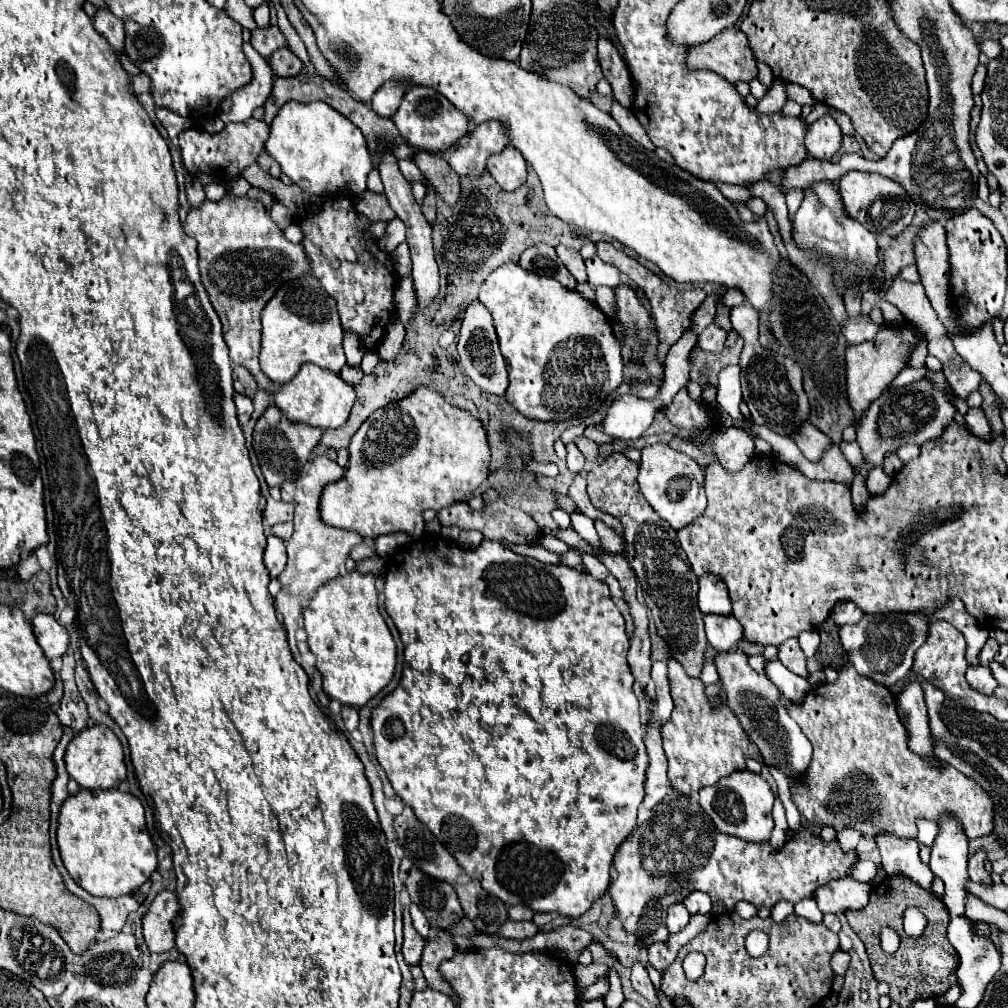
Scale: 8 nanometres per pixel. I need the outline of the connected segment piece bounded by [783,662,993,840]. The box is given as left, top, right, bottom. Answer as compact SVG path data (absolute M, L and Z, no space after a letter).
M851 662L843 666L837 682L821 684L809 690L803 702L795 704L783 698L787 714L801 726L803 734L813 744L813 758L803 778L789 778L791 800L813 826L857 828L865 838L875 838L875 832L895 834L899 838L917 838L917 818L939 822L941 816L953 816L963 826L969 840L987 836L993 830L993 800L981 786L963 776L949 764L933 766L927 758L919 758L907 746L907 726L899 720L895 696L889 688L859 676Z

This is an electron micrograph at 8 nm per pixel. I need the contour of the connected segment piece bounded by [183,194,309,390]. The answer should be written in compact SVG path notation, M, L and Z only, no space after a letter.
M227 194L219 202L205 200L187 214L183 230L197 240L201 282L223 324L223 336L231 350L231 360L243 364L255 378L259 388L267 390L267 380L259 368L261 310L275 290L293 278L309 272L309 262L299 244L285 240L283 232L271 222L263 204L243 196Z

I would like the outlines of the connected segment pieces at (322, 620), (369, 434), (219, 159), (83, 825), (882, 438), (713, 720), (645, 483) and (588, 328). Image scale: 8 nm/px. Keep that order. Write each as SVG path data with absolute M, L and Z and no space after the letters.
M357 570L339 576L317 590L315 598L303 610L309 650L317 658L317 670L323 676L323 692L343 706L363 708L381 692L395 672L395 642L379 614L375 578Z
M417 388L413 394L409 394L407 398L399 400L399 402L391 402L389 404L389 410L379 410L377 414L369 416L361 428L355 432L355 436L351 438L351 450L349 450L349 466L345 468L345 474L341 478L341 482L329 482L325 488L323 488L323 494L321 494L321 504L319 504L319 516L323 518L323 522L327 526L335 526L335 528L341 528L341 530L353 530L357 532L359 536L363 538L377 538L381 534L387 534L387 532L405 532L405 534L411 534L415 538L419 538L423 534L423 512L425 510L443 510L447 506L453 506L455 502L459 500L467 500L471 498L473 490L479 488L489 476L489 444L487 444L487 434L485 434L485 428L483 424L471 416L469 412L465 410L459 410L455 406L451 406L441 394L437 394L435 390L431 388Z
M249 118L247 122L239 122L239 124L227 124L217 134L209 134L197 128L183 130L179 134L179 148L181 148L185 170L203 186L207 184L227 186L231 180L237 180L241 172L247 166L251 166L257 160L257 156L263 152L267 132L269 126L263 120L255 120L255 118Z
M117 788L79 790L71 794L61 804L57 842L67 872L93 896L119 898L131 894L157 868L157 852L145 826L143 806L133 794Z
M925 380L923 386L921 382L913 382L897 388L893 394L883 392L867 408L867 412L861 418L861 424L857 426L857 440L865 462L861 466L853 466L853 472L859 472L867 478L873 468L883 464L883 458L887 454L897 452L901 446L911 442L917 442L921 446L933 438L939 438L939 434L943 434L943 430L953 422L953 414L955 408L949 404L949 396L935 390Z
M673 656L667 660L667 666L675 708L671 718L661 726L661 740L669 762L667 778L671 788L685 796L693 796L699 794L703 786L711 786L735 770L747 770L749 758L763 762L763 758L759 758L759 748L747 738L747 732L739 726L735 714L731 714L729 706L725 706L723 696L719 708L711 706L705 694L705 684L699 678L687 676Z
M653 444L641 450L639 462L639 488L653 510L667 520L675 530L687 526L695 518L699 518L707 506L705 490L703 490L703 468L683 452L673 450L669 444Z
M503 264L485 280L479 294L479 300L493 316L499 348L507 364L509 388L505 392L505 400L525 418L543 422L583 420L597 412L599 406L603 406L605 398L621 386L621 348L613 334L611 322L593 302L587 302L583 296L579 296L579 292L563 288L553 278L543 278L535 272L527 272L519 264Z

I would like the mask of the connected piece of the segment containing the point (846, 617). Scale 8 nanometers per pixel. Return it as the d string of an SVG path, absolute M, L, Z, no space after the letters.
M839 602L831 612L830 616L838 626L855 624L864 616L863 610L859 610L853 602Z

